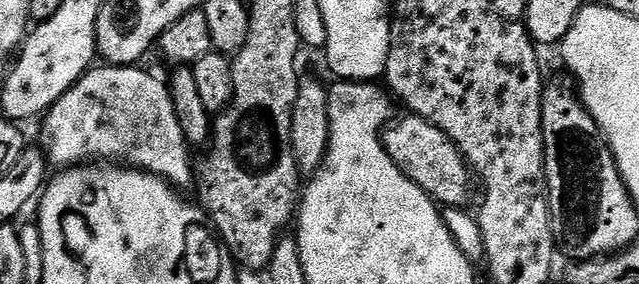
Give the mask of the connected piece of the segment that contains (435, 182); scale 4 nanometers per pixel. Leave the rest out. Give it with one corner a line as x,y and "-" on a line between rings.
403,114
403,119
395,118
386,124
381,137
382,147
386,150
386,155
392,157
392,161
396,166
404,172
408,178
416,185
420,185
420,189
424,189
430,194
431,199
443,208
461,207
465,208
470,199
470,179
472,183
472,172
466,166
466,160
458,152
458,147
444,132
436,125
432,125
428,121
424,121
419,115

